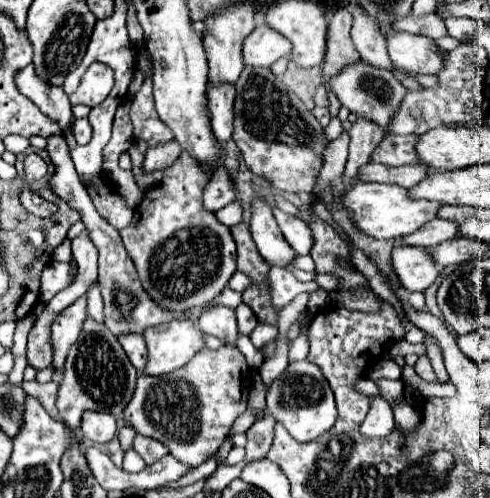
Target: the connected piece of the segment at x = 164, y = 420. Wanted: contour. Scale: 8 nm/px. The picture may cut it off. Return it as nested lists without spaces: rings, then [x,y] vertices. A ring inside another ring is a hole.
[[[237,347],[199,351],[181,371],[169,375],[139,375],[123,421],[135,433],[157,439],[179,463],[197,467],[215,455],[233,421],[245,413],[252,388],[252,371]]]

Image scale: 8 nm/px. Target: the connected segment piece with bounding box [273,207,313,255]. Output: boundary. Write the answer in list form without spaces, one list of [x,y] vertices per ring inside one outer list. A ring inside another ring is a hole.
[[[273,207],[273,215],[279,223],[279,229],[283,233],[283,237],[289,241],[289,245],[299,253],[299,255],[309,255],[311,247],[313,247],[313,233],[309,229],[307,223],[303,223],[301,219],[283,213],[281,209]]]

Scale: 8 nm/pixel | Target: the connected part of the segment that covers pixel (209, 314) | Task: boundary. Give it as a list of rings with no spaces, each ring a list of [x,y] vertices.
[[[207,307],[197,319],[197,325],[203,333],[219,337],[227,341],[229,345],[235,345],[237,339],[237,321],[235,321],[235,311],[229,307]]]

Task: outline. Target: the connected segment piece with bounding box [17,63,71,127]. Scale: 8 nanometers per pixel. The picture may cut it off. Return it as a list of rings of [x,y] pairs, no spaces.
[[[33,63],[25,67],[25,71],[17,73],[17,87],[25,97],[33,99],[33,103],[37,103],[37,107],[41,107],[45,115],[61,121],[63,127],[65,123],[69,123],[71,107],[63,87],[51,87],[47,81],[37,77]]]

